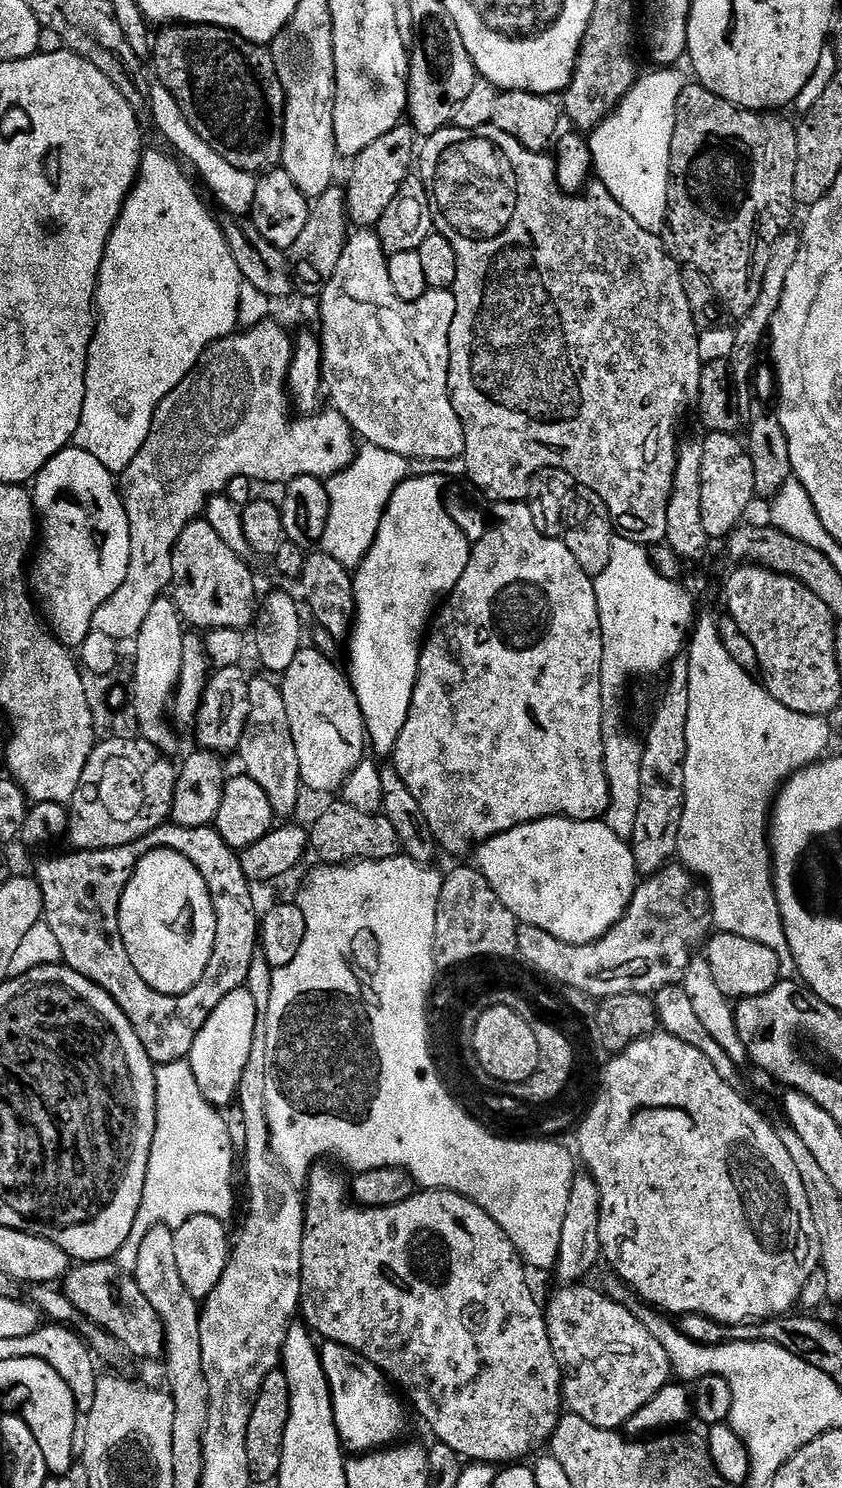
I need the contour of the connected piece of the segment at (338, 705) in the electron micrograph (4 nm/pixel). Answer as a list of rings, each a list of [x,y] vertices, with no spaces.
[[[301,647],[300,652],[294,658],[294,662],[290,662],[290,666],[282,674],[284,684],[279,685],[280,692],[284,695],[286,702],[286,718],[290,718],[290,734],[294,738],[294,750],[298,752],[298,770],[300,771],[300,782],[305,789],[313,788],[316,792],[332,792],[343,785],[344,779],[352,772],[354,766],[360,764],[361,760],[366,756],[366,733],[364,730],[364,715],[360,709],[360,703],[356,697],[356,692],[352,689],[352,681],[332,660],[327,660],[322,653],[316,648]]]

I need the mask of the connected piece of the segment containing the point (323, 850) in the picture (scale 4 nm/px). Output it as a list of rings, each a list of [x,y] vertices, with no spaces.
[[[343,802],[332,804],[310,828],[310,848],[317,852],[321,861],[328,864],[344,864],[357,860],[385,860],[401,851],[398,833],[383,814],[354,810]]]

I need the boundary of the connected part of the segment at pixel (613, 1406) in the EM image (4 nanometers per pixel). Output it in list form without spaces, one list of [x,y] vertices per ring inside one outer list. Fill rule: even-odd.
[[[588,1282],[560,1286],[548,1304],[546,1300],[544,1321],[548,1323],[550,1346],[560,1364],[563,1403],[571,1415],[586,1418],[595,1428],[616,1430],[624,1426],[620,1424],[627,1425],[632,1415],[670,1382],[674,1369],[662,1342],[642,1326],[625,1304],[610,1299],[599,1287],[591,1288]]]

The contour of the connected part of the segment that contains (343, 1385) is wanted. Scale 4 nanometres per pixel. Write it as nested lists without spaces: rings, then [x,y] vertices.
[[[324,1342],[319,1345],[319,1350],[322,1370],[330,1386],[334,1422],[341,1441],[349,1449],[360,1448],[356,1450],[376,1450],[399,1441],[404,1432],[405,1405],[384,1371],[362,1354],[341,1344]]]

